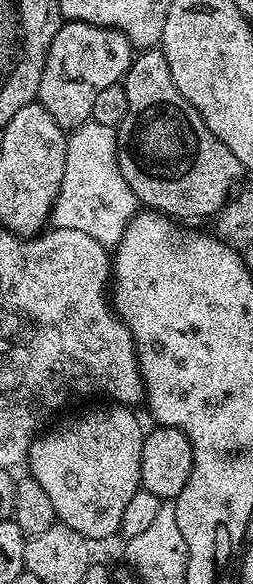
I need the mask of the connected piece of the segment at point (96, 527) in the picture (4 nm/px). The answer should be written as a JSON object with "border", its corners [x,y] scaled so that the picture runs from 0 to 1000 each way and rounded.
{"border":[[[451,690],[395,693],[407,693],[395,700],[312,707],[237,728],[206,726],[138,750],[99,791],[103,801],[123,801],[119,815],[194,848],[221,887],[364,930],[474,911],[494,872],[526,848],[553,842],[557,765],[573,747],[530,699]]]}

